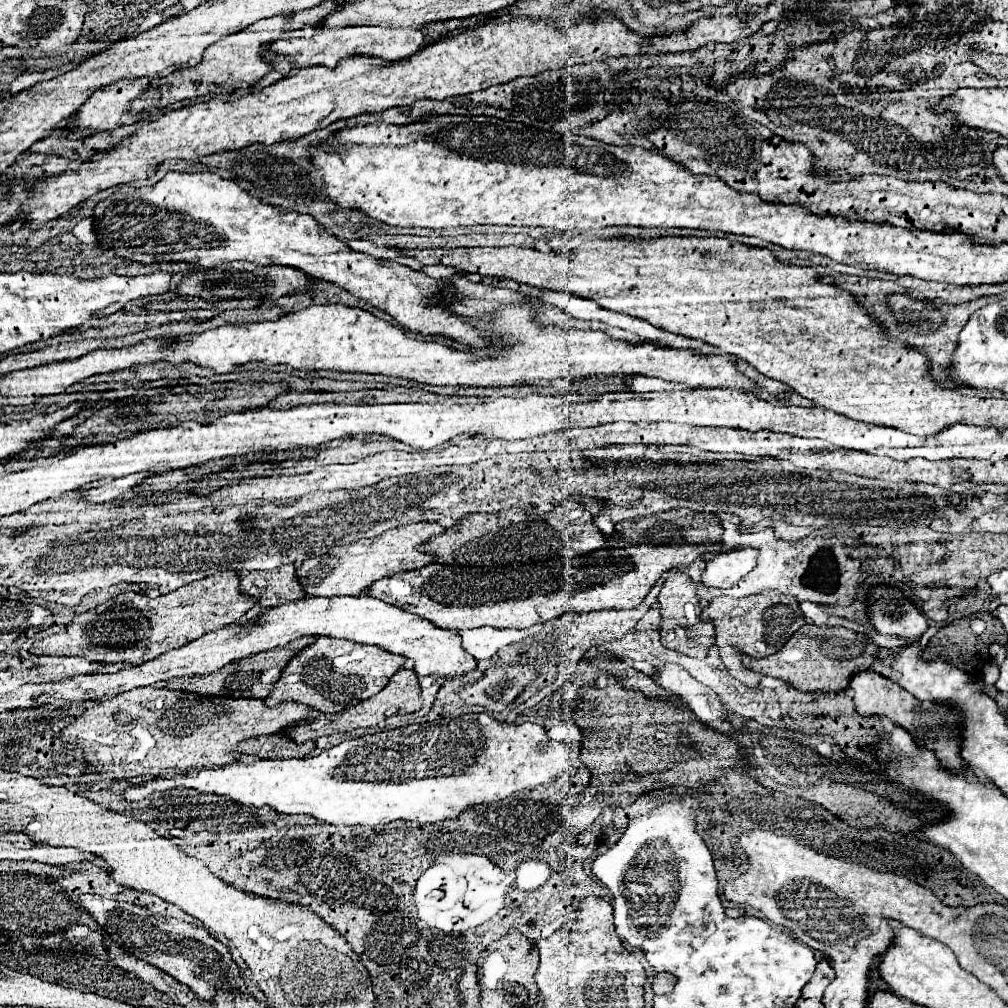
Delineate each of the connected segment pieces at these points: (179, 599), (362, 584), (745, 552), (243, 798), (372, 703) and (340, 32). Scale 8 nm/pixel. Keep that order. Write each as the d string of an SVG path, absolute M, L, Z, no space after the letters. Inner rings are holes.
M223 570L209 578L189 582L159 598L147 598L145 594L135 592L119 594L113 600L75 616L61 632L33 642L29 646L29 654L79 656L89 662L117 664L125 668L139 666L159 654L181 648L207 632L239 622L239 618L255 604L255 598L239 594L239 576L233 570Z
M417 522L391 528L369 540L365 538L353 544L341 544L329 554L305 560L297 568L297 580L309 596L359 596L379 578L431 564L435 558L431 554L421 554L417 548L421 542L427 542L431 536L441 534L443 530L445 528L435 522Z
M737 548L725 554L717 554L711 562L705 564L701 574L701 584L707 588L731 588L745 574L749 574L757 564L759 550L755 548Z
M463 714L457 718L443 718L425 724L411 724L405 728L385 730L373 736L363 736L355 740L341 742L313 758L301 760L255 760L245 764L237 760L227 766L217 766L211 770L199 770L195 774L183 774L177 778L157 778L159 790L163 780L163 790L191 788L201 794L217 794L235 802L241 812L259 810L269 806L279 814L307 814L319 822L335 826L377 826L389 824L393 820L413 820L421 824L435 824L449 818L457 818L467 808L499 802L515 792L549 786L555 782L569 764L569 748L563 742L551 740L547 730L539 724L503 724L489 714ZM431 772L459 772L449 776L429 776Z
M397 670L397 674L393 674L393 678L387 682L387 686L371 696L369 700L363 700L359 702L357 706L351 706L343 712L337 712L337 714L343 714L341 716L341 726L345 724L351 724L355 728L365 728L365 726L377 726L377 722L393 716L393 714L411 714L415 710L421 708L421 688L417 684L417 674L413 670Z
M349 26L349 28L317 28L313 38L293 38L293 40L277 40L271 44L275 54L287 56L295 68L309 66L327 66L335 68L339 60L351 56L379 56L383 60L395 62L409 58L419 52L425 42L425 34L419 28L381 28L381 26Z

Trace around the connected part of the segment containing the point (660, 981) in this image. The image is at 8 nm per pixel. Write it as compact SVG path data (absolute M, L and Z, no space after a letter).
M657 974L653 980L651 980L651 988L655 994L665 994L673 988L675 984L675 978L671 974Z

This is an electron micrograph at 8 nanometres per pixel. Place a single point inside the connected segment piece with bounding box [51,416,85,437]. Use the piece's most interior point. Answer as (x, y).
(65, 427)

